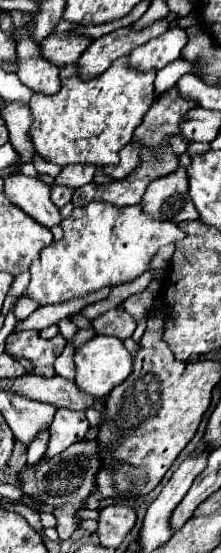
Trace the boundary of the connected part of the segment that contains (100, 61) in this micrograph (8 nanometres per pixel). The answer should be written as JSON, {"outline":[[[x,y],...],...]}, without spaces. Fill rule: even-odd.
{"outline":[[[166,18],[156,20],[154,24],[134,30],[134,28],[120,28],[116,32],[110,32],[98,40],[92,42],[92,46],[80,56],[78,60],[78,72],[82,78],[94,78],[100,72],[104,72],[112,60],[128,54],[130,50],[150,42],[152,38],[162,36],[170,28],[170,22]]]}

